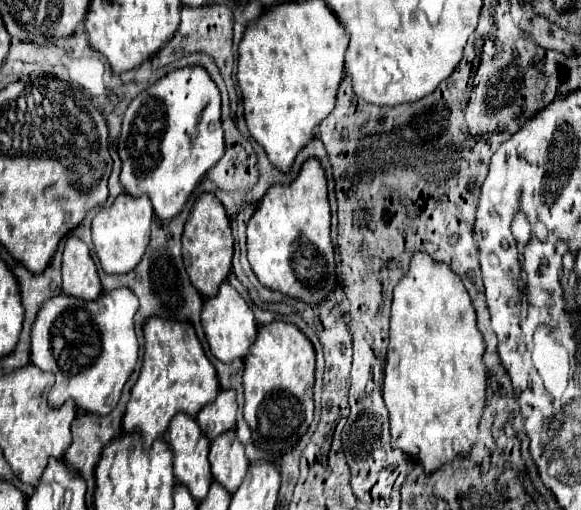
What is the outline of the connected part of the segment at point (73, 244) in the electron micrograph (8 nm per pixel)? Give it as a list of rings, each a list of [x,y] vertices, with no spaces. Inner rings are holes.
[[[67,238],[61,264],[63,292],[83,300],[97,300],[101,294],[99,274],[93,256],[85,242],[79,238]]]

